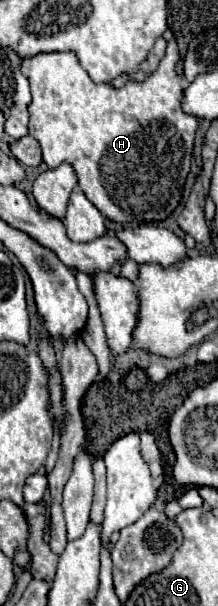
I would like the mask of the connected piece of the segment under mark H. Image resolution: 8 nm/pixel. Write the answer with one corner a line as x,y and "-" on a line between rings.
171,40
159,68
145,82
127,82
119,90
109,84
95,84
79,66
73,52
39,54
23,60
21,64
23,76
27,76
31,86
29,136
41,144
43,162
47,168
57,168
61,162
71,164
85,196
105,218
117,224
161,222
171,216
181,202
183,186
189,174
197,118
181,110
183,80
175,72
177,60
179,48
177,42

